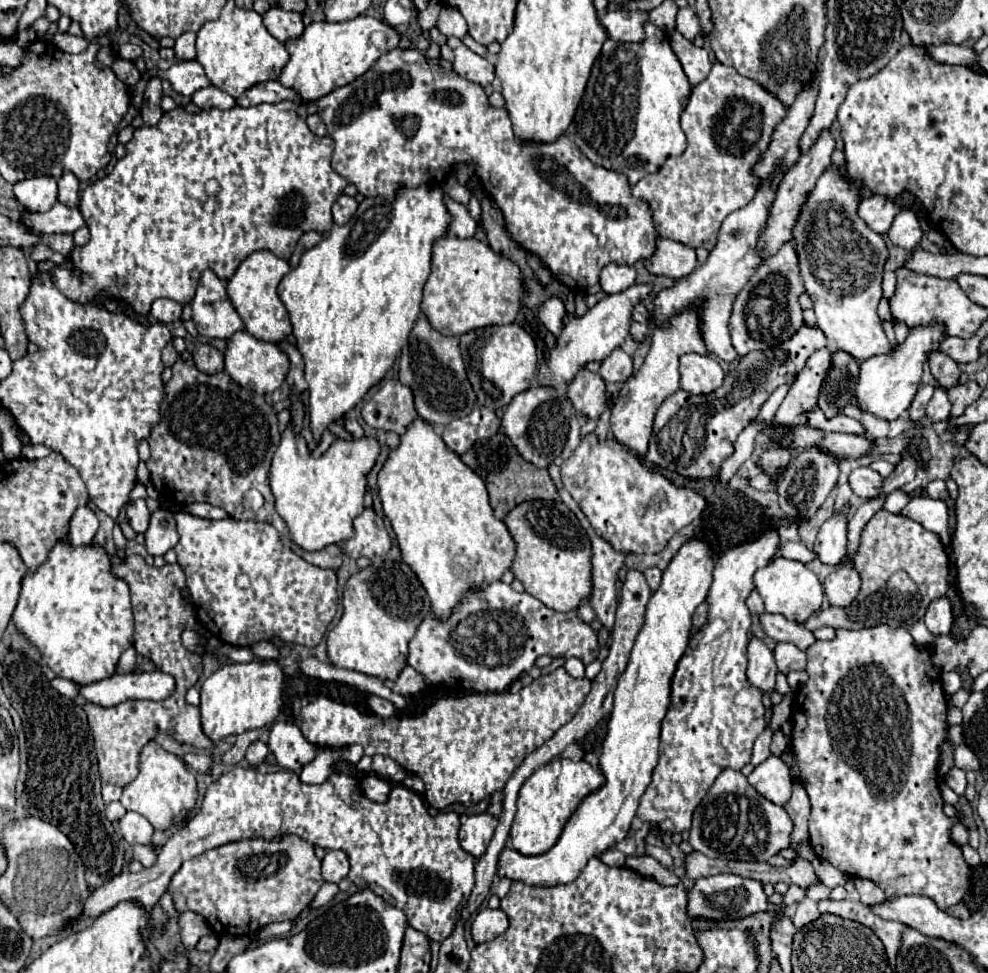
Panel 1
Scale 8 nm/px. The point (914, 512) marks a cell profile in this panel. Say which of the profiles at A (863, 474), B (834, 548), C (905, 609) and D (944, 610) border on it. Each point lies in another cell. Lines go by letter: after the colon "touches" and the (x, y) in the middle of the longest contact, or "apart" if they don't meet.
A: apart
B: apart
C: touches (924, 528)
D: apart

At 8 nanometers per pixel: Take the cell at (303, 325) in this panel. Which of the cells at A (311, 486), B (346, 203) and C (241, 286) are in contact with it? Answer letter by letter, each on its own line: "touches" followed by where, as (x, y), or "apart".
A: touches (304, 366)
B: touches (349, 219)
C: touches (283, 303)

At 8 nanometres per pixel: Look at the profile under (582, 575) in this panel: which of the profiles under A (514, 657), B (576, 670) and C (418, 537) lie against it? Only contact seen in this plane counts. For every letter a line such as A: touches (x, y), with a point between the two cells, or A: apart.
A: touches (548, 606)
B: apart
C: touches (512, 539)

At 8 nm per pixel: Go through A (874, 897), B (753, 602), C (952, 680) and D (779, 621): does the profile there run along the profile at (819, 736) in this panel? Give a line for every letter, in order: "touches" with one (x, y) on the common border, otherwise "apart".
A: touches (875, 884)
B: apart
C: touches (941, 684)
D: touches (810, 646)

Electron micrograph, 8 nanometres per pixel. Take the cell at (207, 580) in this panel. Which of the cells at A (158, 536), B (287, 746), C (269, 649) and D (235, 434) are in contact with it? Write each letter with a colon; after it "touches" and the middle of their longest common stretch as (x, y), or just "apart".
A: touches (176, 528)
B: apart
C: touches (265, 640)
D: touches (282, 542)

